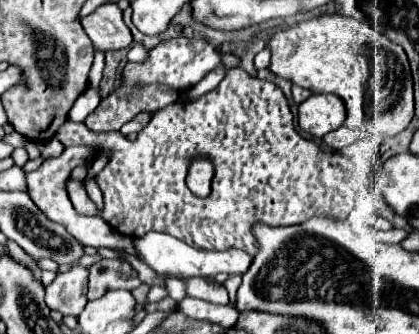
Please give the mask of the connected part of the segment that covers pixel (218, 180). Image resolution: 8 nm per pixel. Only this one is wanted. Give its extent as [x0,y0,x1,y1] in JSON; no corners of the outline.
[57,67,357,255]

